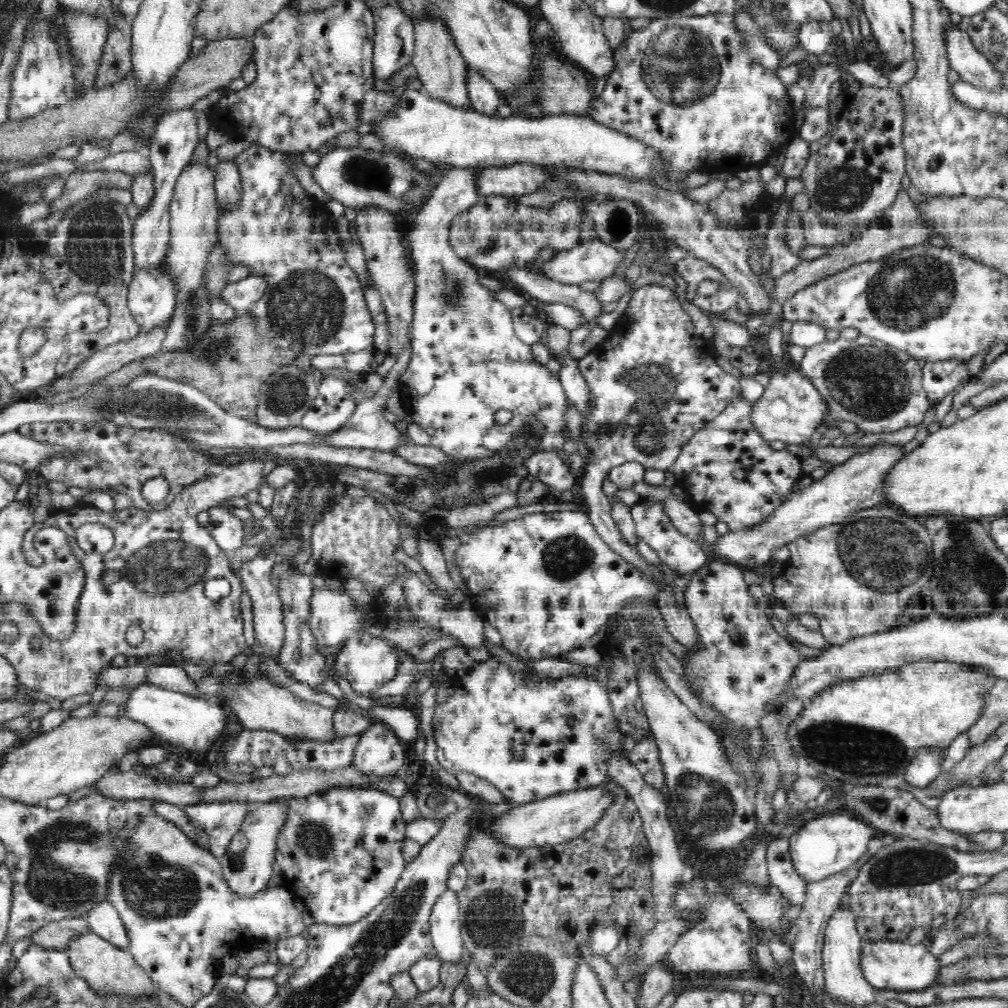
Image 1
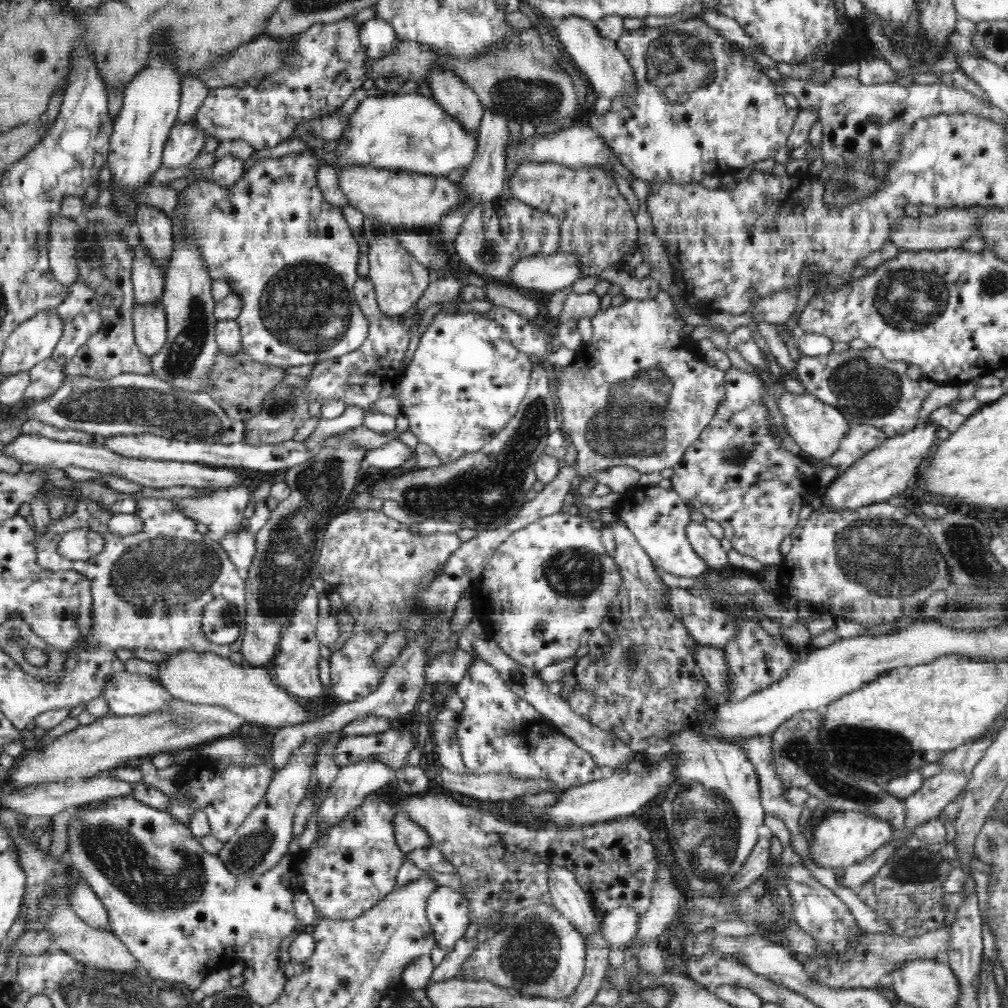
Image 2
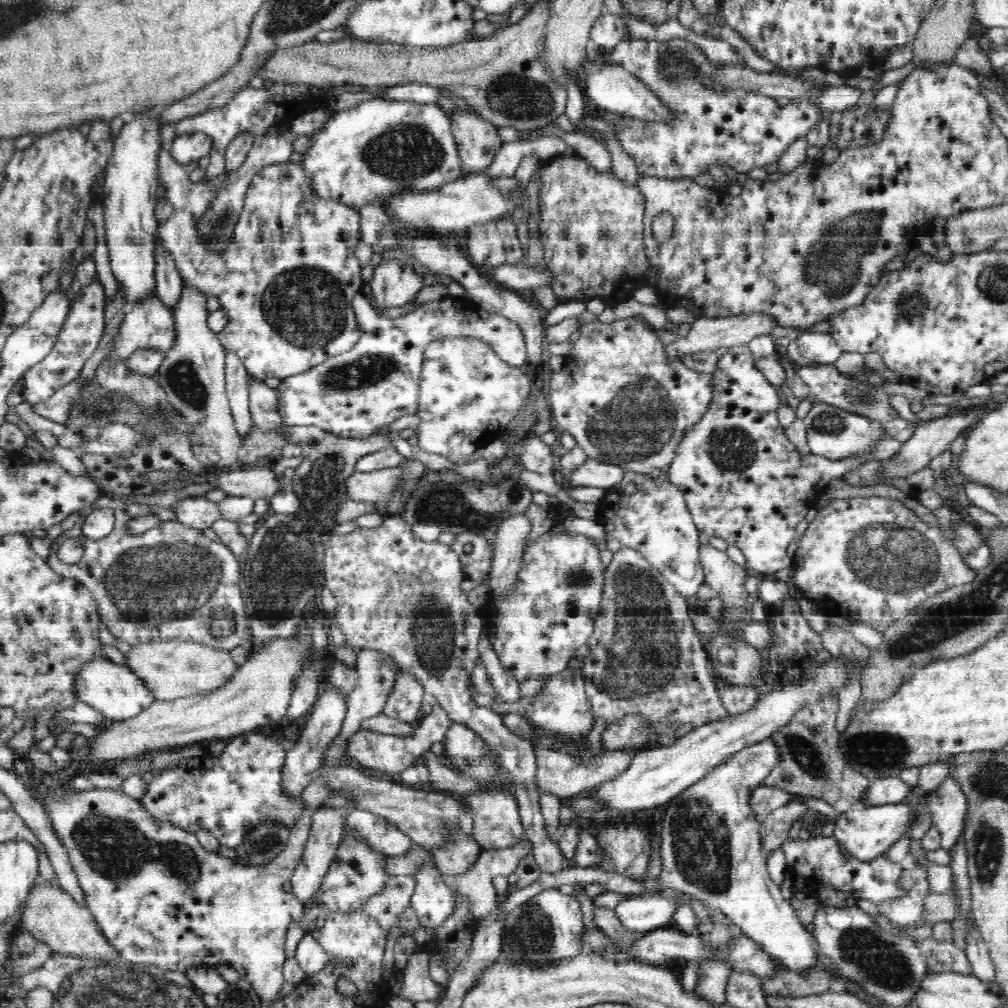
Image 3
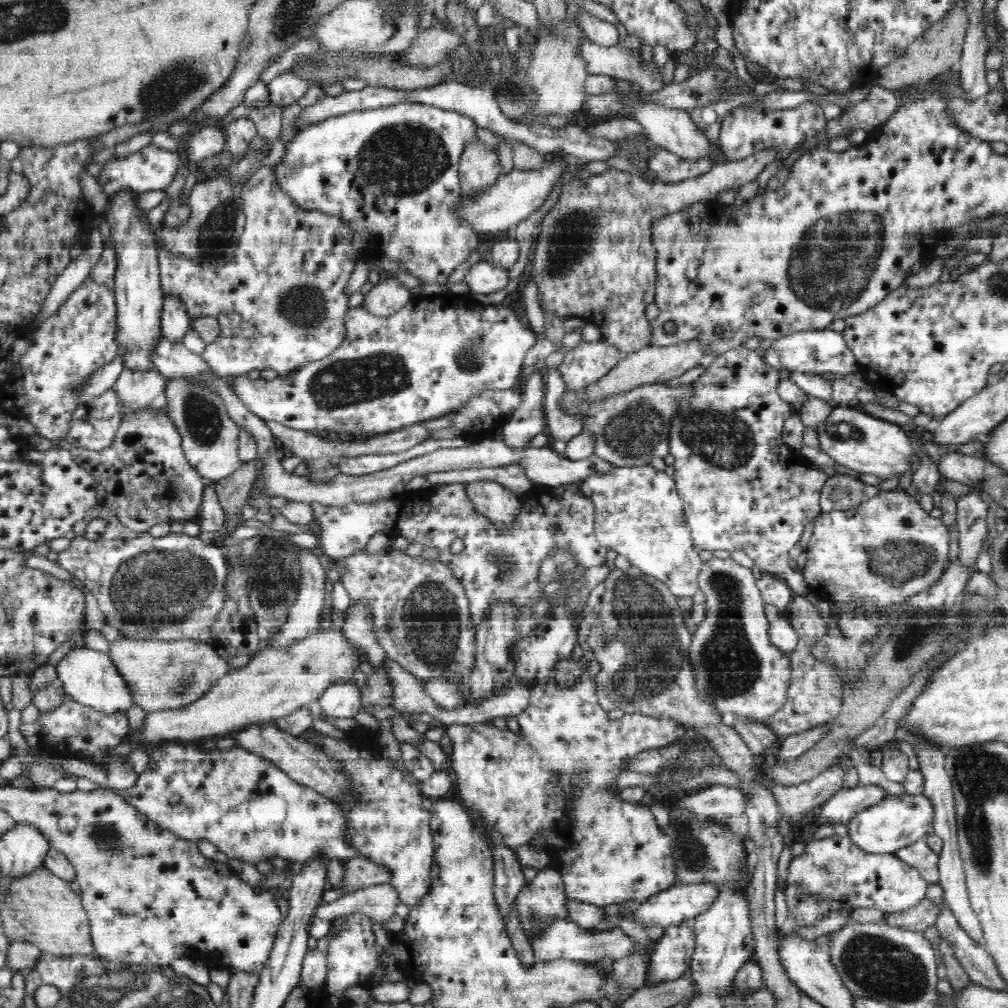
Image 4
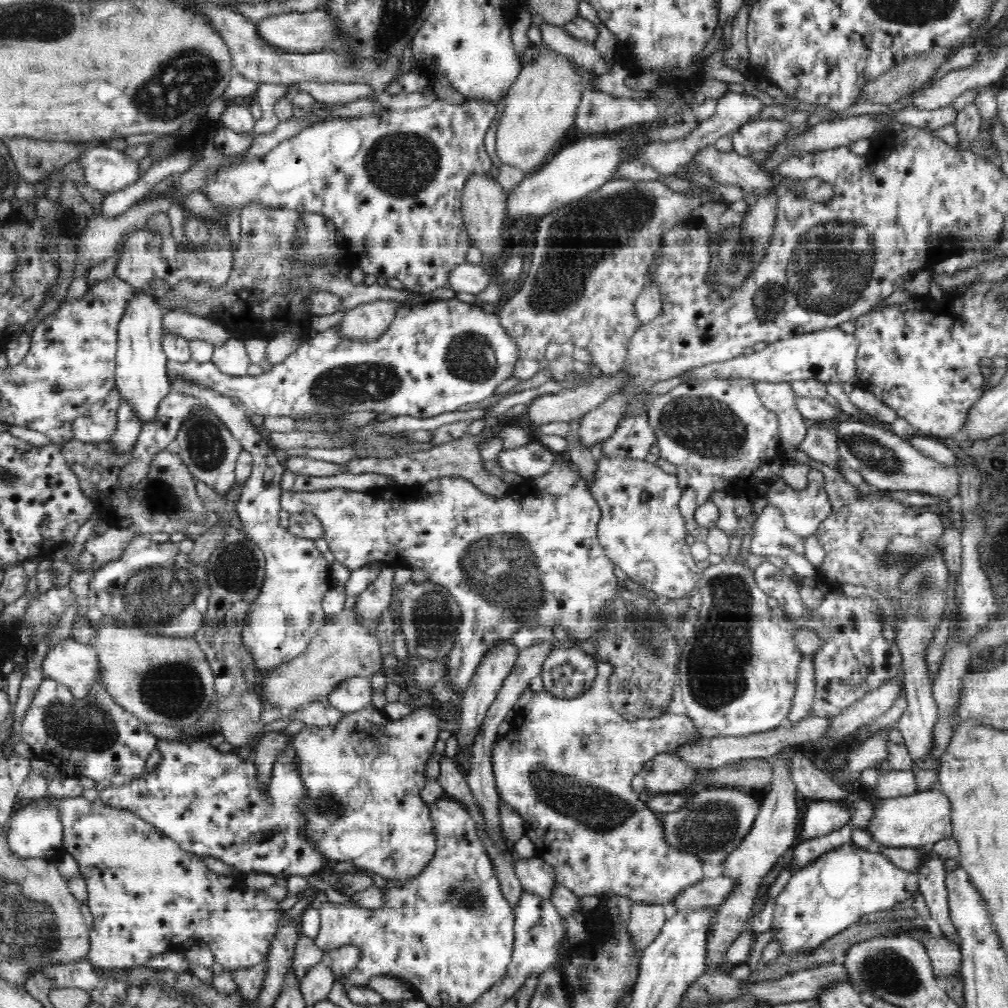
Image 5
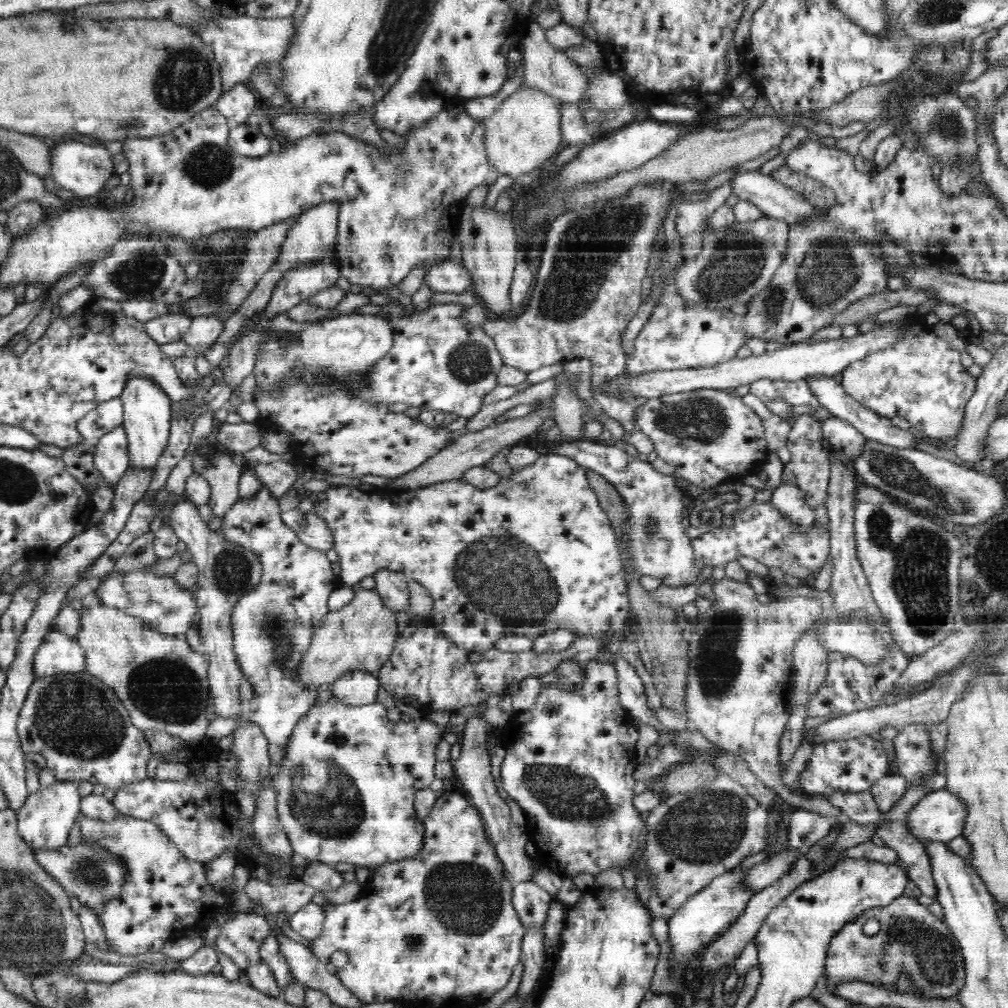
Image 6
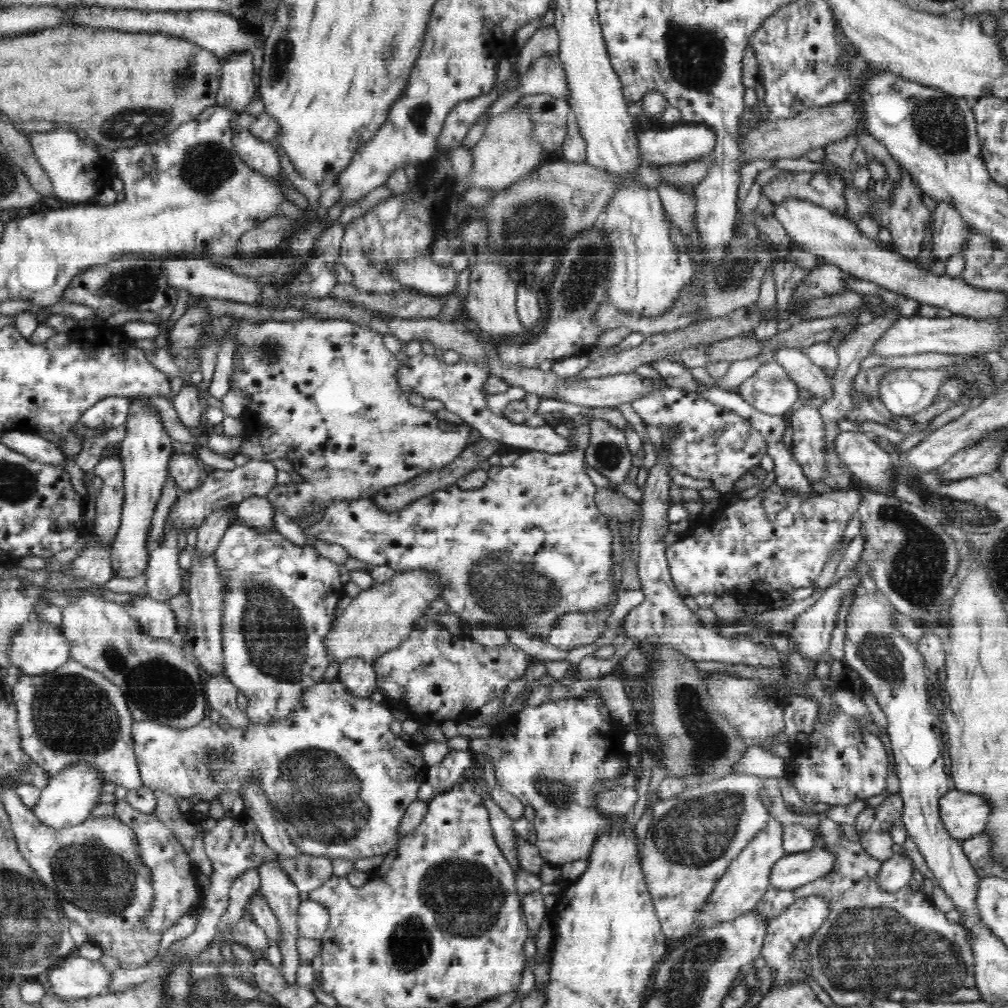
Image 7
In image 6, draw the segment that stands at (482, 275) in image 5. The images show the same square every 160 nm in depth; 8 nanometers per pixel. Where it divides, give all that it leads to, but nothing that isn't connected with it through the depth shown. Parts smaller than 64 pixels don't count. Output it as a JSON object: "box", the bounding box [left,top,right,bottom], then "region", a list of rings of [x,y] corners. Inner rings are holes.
{"box":[424,260,470,294],"region":[[[449,260],[426,271],[424,282],[432,292],[460,294],[470,290],[470,273],[462,263]]]}

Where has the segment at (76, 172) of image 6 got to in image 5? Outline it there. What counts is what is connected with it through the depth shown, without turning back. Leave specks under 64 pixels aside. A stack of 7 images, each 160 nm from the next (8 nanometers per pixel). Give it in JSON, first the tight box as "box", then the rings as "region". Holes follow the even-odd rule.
{"box":[78,142,141,195],"region":[[[98,142],[86,148],[78,161],[82,163],[87,184],[104,195],[127,188],[141,178],[138,161]]]}

